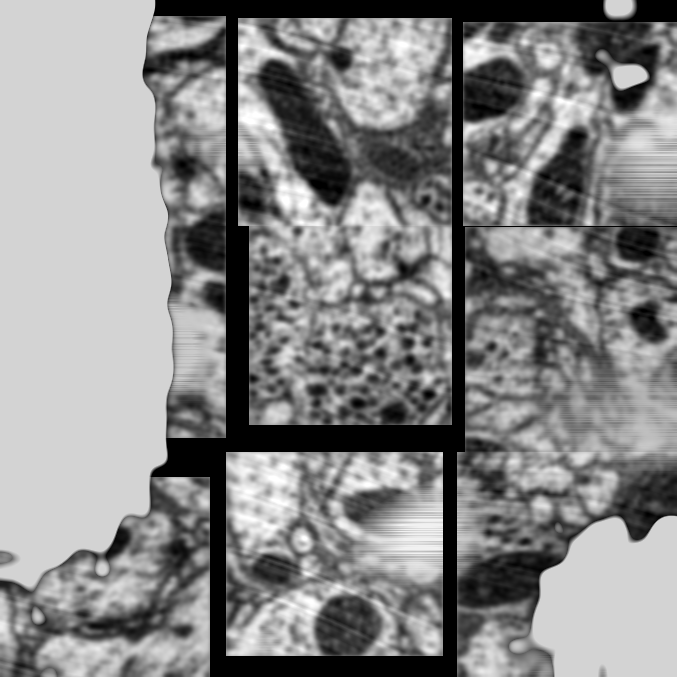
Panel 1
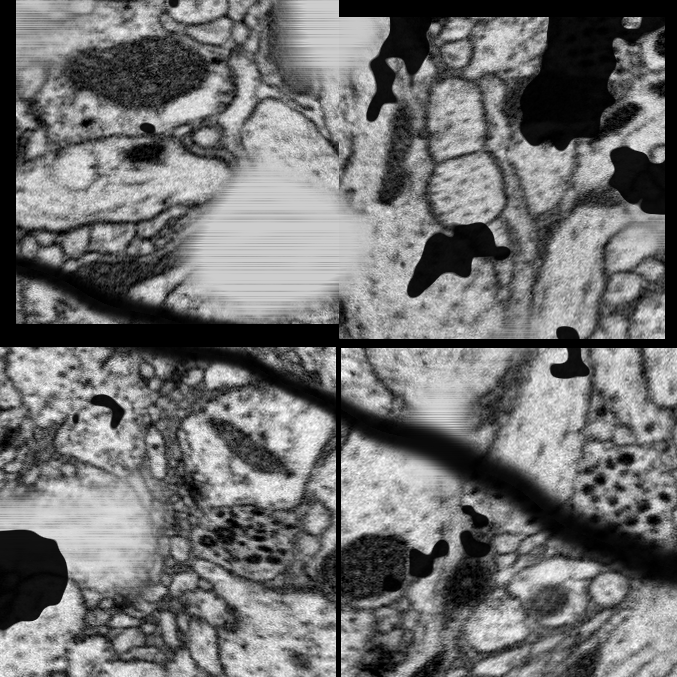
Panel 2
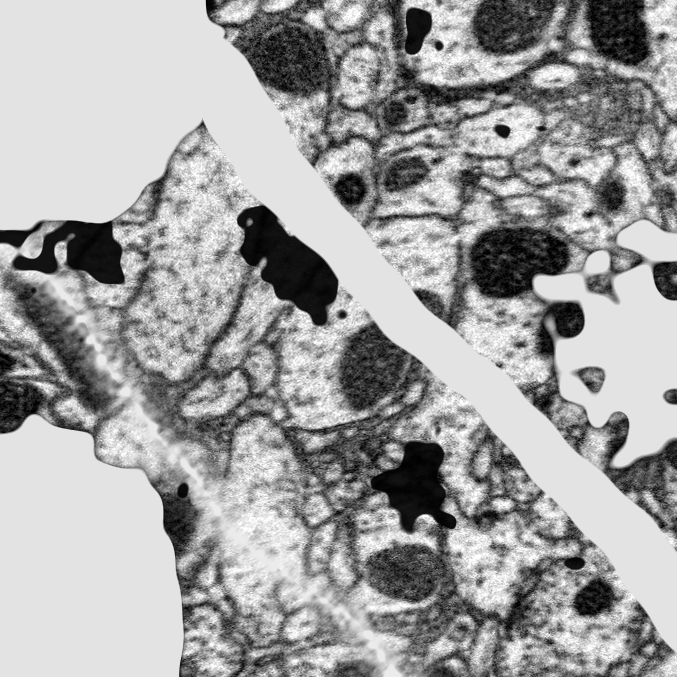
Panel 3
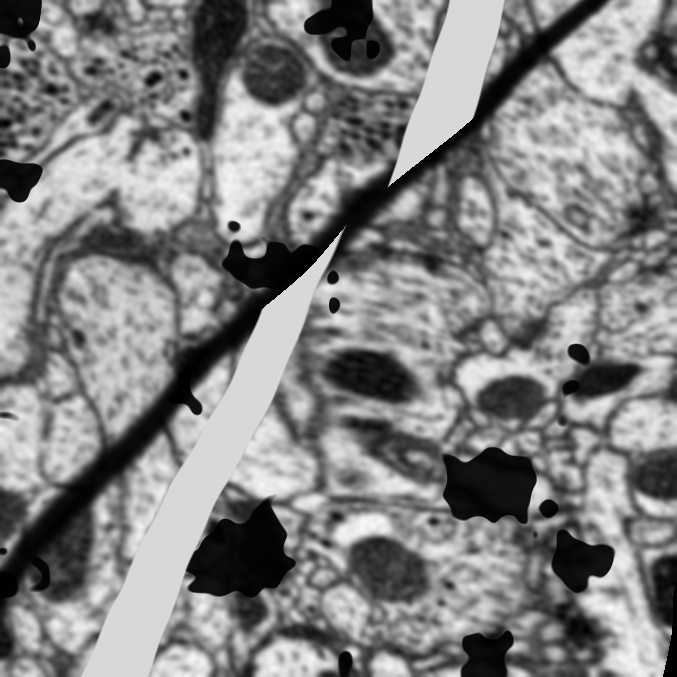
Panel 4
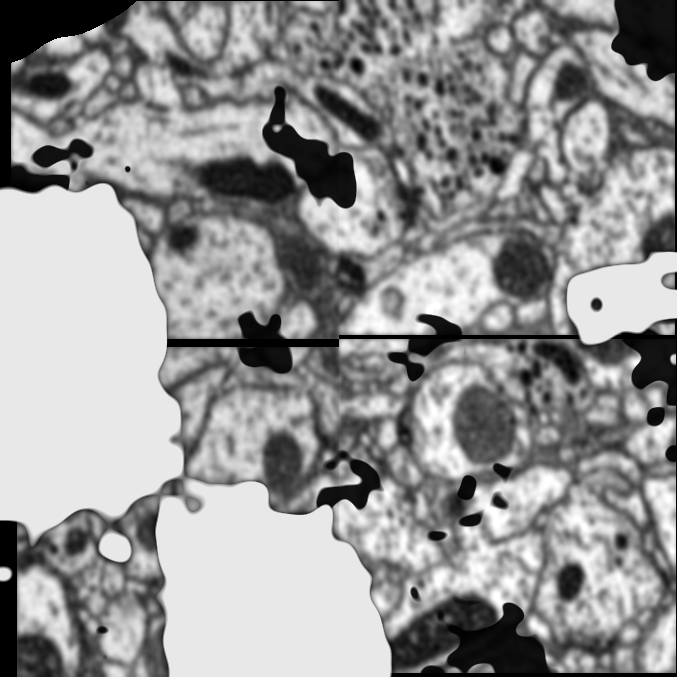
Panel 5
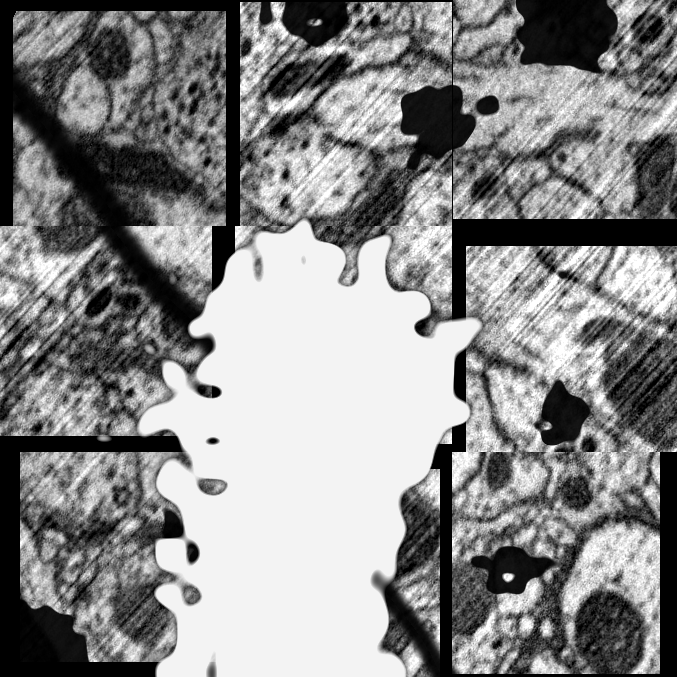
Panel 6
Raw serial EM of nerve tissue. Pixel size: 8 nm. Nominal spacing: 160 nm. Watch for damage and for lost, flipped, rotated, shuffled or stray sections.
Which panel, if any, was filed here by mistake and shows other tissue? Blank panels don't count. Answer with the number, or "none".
none

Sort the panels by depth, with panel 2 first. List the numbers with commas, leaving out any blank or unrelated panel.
2, 4, 6, 5, 1, 3

